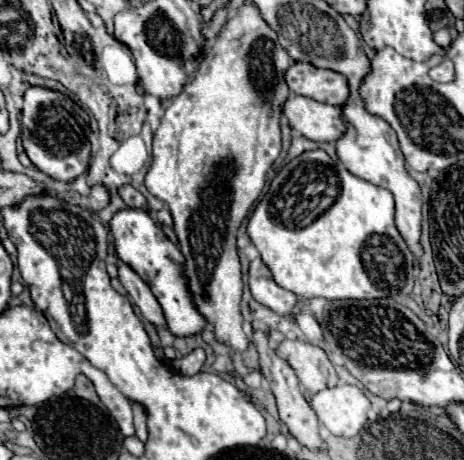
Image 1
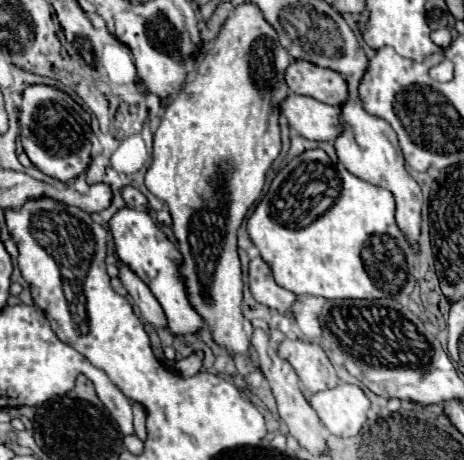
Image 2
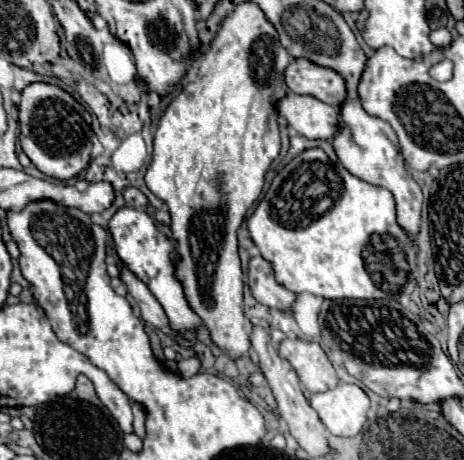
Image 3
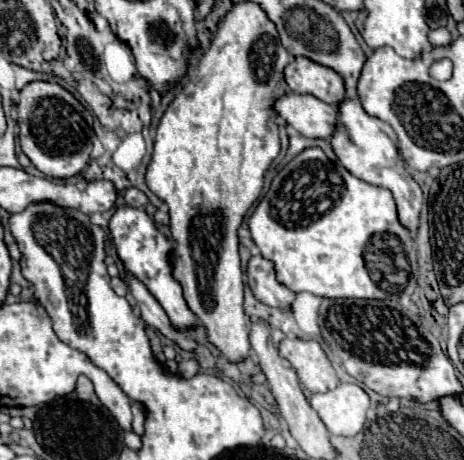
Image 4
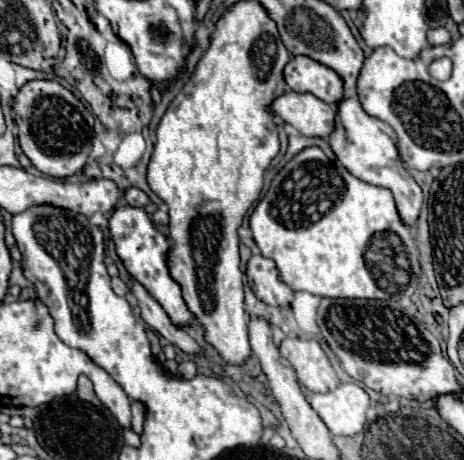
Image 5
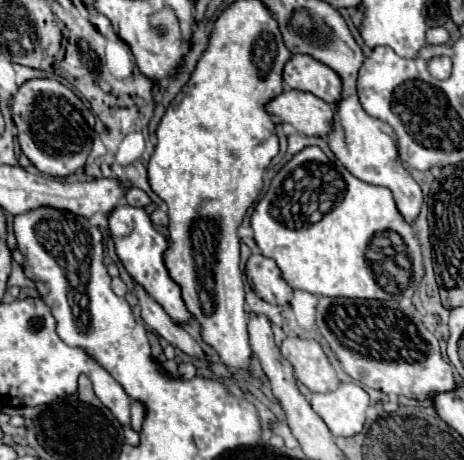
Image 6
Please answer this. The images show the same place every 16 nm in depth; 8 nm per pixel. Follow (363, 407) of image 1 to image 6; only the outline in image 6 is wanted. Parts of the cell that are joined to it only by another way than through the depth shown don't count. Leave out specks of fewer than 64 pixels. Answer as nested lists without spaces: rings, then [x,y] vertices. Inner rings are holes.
[[[340,384],[334,392],[314,394],[310,406],[334,436],[356,436],[366,422],[368,394],[358,384]]]

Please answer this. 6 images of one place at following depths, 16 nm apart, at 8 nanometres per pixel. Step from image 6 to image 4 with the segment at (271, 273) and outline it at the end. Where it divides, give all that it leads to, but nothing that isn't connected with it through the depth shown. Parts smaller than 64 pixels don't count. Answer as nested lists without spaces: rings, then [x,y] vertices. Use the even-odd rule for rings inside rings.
[[[252,256],[246,274],[248,286],[260,302],[276,308],[288,308],[292,304],[294,292],[282,282],[278,282],[272,260],[266,260],[264,256]]]

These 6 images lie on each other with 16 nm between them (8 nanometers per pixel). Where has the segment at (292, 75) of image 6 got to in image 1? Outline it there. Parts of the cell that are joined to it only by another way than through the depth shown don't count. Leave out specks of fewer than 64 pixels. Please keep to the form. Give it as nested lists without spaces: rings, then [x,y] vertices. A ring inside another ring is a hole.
[[[294,62],[286,72],[286,84],[294,94],[308,96],[324,104],[342,106],[348,100],[348,82],[342,74],[316,68],[308,62]]]

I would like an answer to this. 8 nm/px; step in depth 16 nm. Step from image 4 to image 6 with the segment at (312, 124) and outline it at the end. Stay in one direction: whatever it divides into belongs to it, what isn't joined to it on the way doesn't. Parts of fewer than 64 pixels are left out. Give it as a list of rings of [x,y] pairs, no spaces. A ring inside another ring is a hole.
[[[286,88],[266,102],[266,112],[308,136],[326,136],[332,128],[334,108],[310,92]]]

